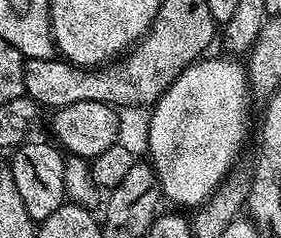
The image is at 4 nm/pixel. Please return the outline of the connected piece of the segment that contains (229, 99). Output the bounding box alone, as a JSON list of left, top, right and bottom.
[147,54,248,208]

